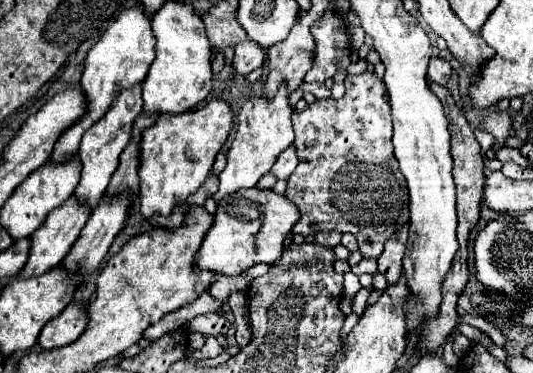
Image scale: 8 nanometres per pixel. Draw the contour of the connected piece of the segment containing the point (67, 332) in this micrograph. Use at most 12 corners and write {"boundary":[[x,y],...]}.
{"boundary":[[70,303],[44,325],[42,349],[74,343],[84,333],[88,315]]}

